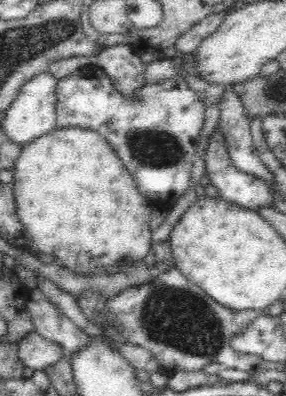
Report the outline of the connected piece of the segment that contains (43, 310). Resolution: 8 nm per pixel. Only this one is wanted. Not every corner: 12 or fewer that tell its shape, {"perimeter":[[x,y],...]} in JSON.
{"perimeter":[[41,290],[26,307],[34,332],[65,357],[91,342]]}

